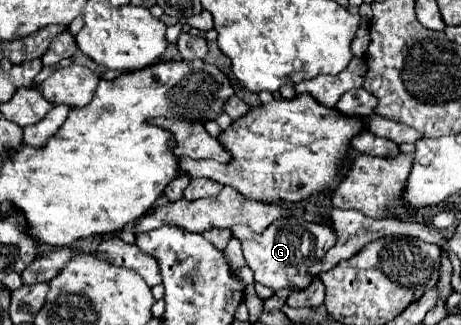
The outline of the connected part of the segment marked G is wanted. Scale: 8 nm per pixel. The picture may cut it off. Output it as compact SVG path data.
M285 216L277 222L273 222L265 232L255 234L247 226L233 226L231 228L233 238L241 242L241 250L245 256L247 266L255 274L255 282L277 290L283 288L307 288L311 278L307 274L307 268L313 262L319 262L325 256L325 250L329 250L337 238L335 232L327 224L315 224L315 222L305 222L301 216Z

